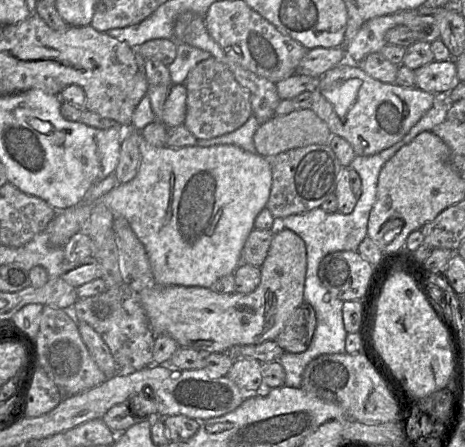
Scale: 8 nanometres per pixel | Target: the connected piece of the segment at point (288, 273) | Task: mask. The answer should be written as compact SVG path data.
M282 228L274 233L267 256L260 266L260 283L249 294L222 294L211 288L199 286L159 286L153 283L141 284L136 288L138 288L139 300L155 336L168 335L178 343L179 347L193 348L203 353L224 353L237 345L256 345L275 340L293 311L304 302L305 274L306 247L304 242L293 231Z

